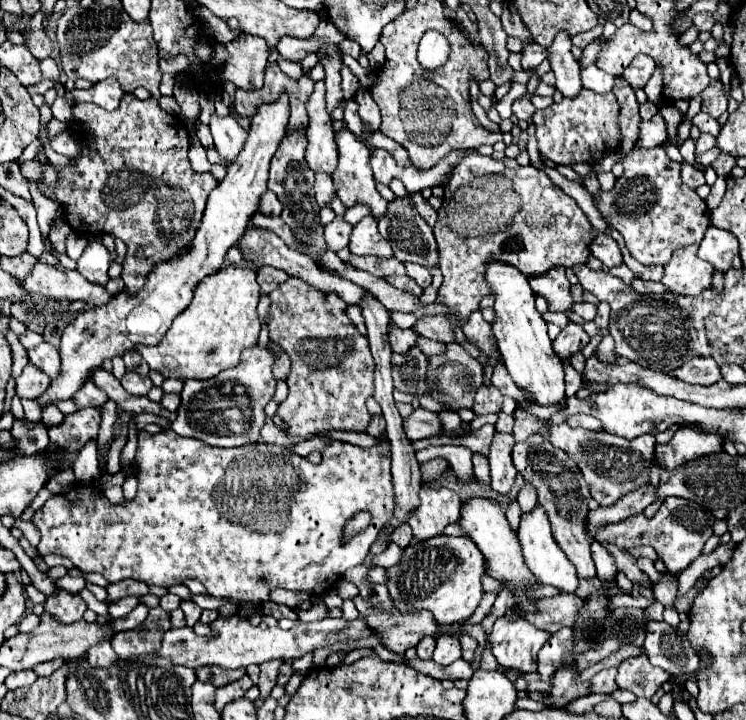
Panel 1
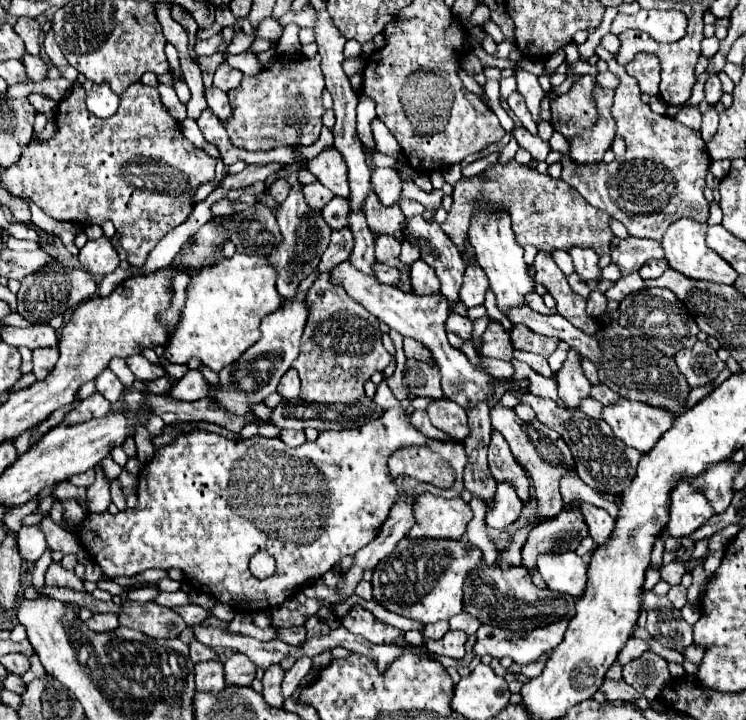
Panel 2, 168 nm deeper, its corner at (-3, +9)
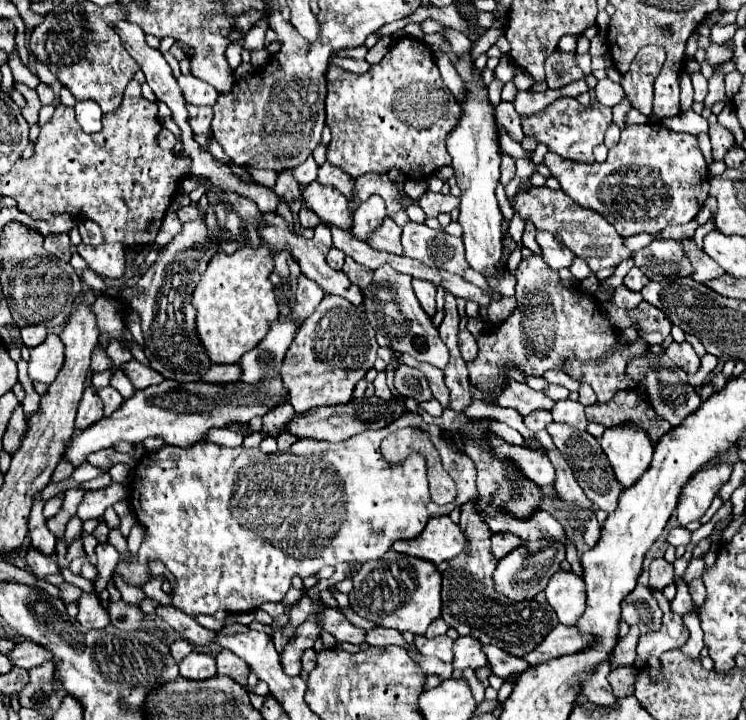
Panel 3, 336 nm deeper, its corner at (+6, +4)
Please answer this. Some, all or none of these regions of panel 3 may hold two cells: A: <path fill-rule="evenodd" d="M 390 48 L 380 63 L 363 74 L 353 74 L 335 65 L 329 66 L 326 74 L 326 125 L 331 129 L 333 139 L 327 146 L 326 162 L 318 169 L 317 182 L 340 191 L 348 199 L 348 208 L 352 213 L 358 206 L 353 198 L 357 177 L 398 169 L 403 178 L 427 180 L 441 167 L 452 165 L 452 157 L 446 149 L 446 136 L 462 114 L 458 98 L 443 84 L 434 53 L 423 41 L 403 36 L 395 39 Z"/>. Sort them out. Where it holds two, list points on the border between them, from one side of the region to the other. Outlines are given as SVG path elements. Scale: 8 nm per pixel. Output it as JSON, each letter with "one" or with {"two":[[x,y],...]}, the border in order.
{"A":{"two":[[326,161],[328,160],[337,165],[355,179]]}}

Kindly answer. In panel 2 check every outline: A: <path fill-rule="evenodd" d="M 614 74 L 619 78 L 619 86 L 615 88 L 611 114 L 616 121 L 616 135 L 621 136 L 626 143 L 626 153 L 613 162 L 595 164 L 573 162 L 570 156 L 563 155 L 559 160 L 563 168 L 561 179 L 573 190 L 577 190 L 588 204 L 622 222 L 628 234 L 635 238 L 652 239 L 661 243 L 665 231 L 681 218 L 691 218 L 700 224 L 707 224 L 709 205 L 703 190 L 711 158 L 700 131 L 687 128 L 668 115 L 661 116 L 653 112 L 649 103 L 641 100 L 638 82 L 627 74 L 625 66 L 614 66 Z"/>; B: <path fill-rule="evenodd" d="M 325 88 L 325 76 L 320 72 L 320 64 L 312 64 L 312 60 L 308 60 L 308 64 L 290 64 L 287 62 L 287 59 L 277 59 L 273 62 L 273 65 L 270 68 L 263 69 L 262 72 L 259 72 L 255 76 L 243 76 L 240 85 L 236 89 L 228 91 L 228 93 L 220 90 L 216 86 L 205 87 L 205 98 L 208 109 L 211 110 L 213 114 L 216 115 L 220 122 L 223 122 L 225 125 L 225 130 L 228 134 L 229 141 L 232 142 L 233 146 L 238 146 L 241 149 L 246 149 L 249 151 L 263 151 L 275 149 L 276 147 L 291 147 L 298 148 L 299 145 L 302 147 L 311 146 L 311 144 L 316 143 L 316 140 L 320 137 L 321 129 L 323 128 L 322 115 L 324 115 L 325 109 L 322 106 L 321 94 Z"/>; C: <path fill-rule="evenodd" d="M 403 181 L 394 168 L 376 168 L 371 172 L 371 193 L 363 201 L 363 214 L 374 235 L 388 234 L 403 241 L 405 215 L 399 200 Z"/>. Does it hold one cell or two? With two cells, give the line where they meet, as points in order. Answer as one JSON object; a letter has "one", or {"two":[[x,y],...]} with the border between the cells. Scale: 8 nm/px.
{"A":"one","B":{"two":[[227,93],[228,103],[232,112],[225,124]]},"C":{"two":[[372,189],[385,205],[390,205],[396,200],[398,201]]}}

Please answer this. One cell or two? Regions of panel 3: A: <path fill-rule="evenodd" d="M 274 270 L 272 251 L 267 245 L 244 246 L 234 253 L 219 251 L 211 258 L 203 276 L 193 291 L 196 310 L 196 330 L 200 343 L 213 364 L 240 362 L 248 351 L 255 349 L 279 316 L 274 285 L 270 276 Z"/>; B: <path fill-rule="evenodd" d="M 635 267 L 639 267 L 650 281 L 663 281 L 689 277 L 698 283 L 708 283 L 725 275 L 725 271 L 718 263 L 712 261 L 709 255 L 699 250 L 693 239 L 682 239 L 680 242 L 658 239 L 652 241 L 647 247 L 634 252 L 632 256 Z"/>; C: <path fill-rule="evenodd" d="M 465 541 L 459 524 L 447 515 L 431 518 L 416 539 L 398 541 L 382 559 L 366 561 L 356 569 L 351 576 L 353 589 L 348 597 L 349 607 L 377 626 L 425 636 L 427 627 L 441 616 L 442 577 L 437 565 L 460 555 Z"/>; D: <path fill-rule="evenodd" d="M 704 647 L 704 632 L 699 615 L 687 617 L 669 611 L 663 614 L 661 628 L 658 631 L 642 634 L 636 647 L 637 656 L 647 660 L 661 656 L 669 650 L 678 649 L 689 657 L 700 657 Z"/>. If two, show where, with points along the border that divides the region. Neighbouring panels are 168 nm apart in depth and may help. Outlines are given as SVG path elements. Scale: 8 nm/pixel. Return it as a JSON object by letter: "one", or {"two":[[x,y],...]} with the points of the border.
{"A":"one","B":{"two":[[680,242],[683,247],[684,256],[691,264],[691,275]]},"C":{"two":[[392,550],[429,560],[436,566]]},"D":{"two":[[685,617],[684,621],[689,633],[688,638],[679,647]]}}

